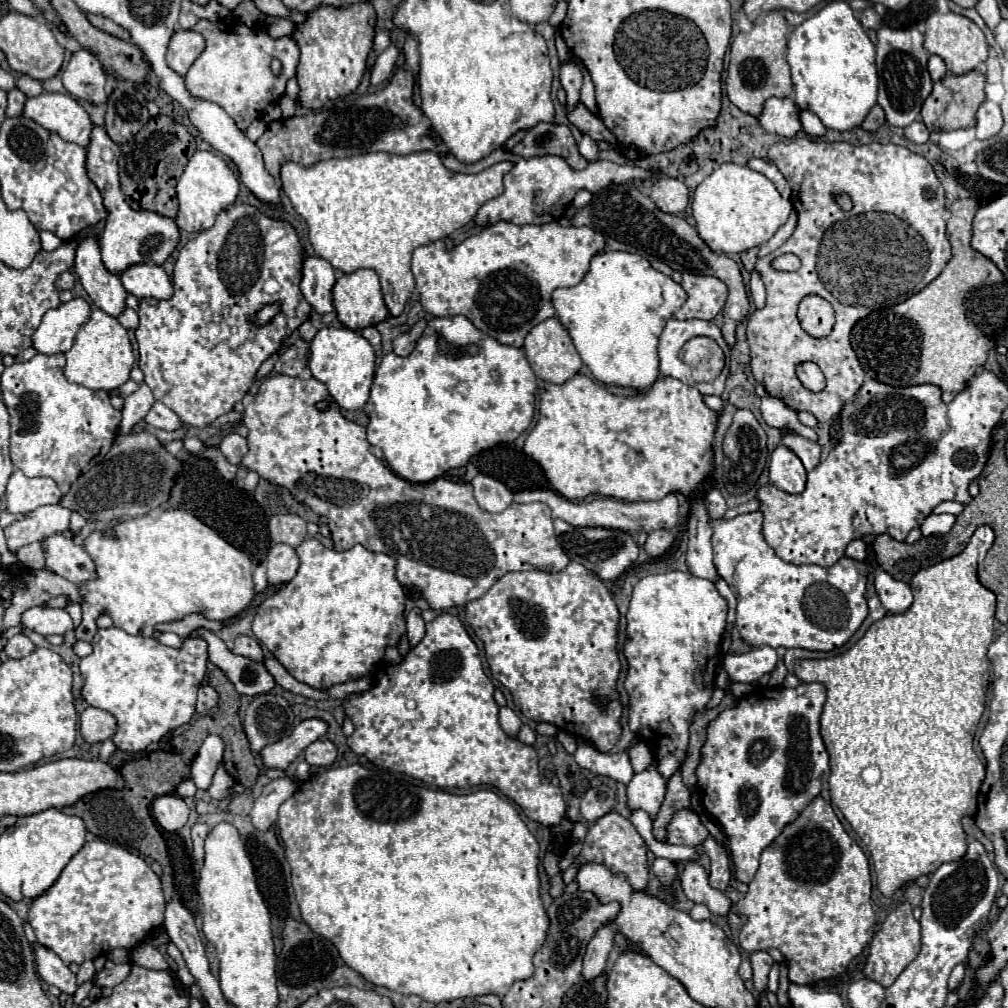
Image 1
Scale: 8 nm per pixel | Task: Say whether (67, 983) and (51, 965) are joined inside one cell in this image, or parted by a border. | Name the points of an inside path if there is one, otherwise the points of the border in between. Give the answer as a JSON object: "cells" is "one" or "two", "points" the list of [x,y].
{"cells":"one","points":[[54,978]]}

